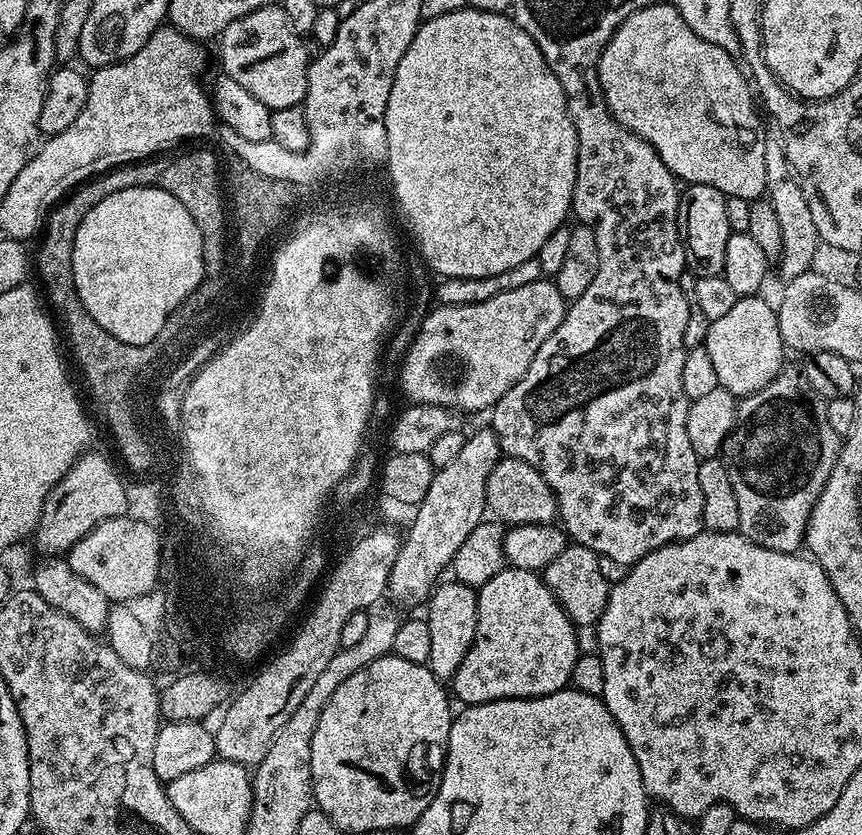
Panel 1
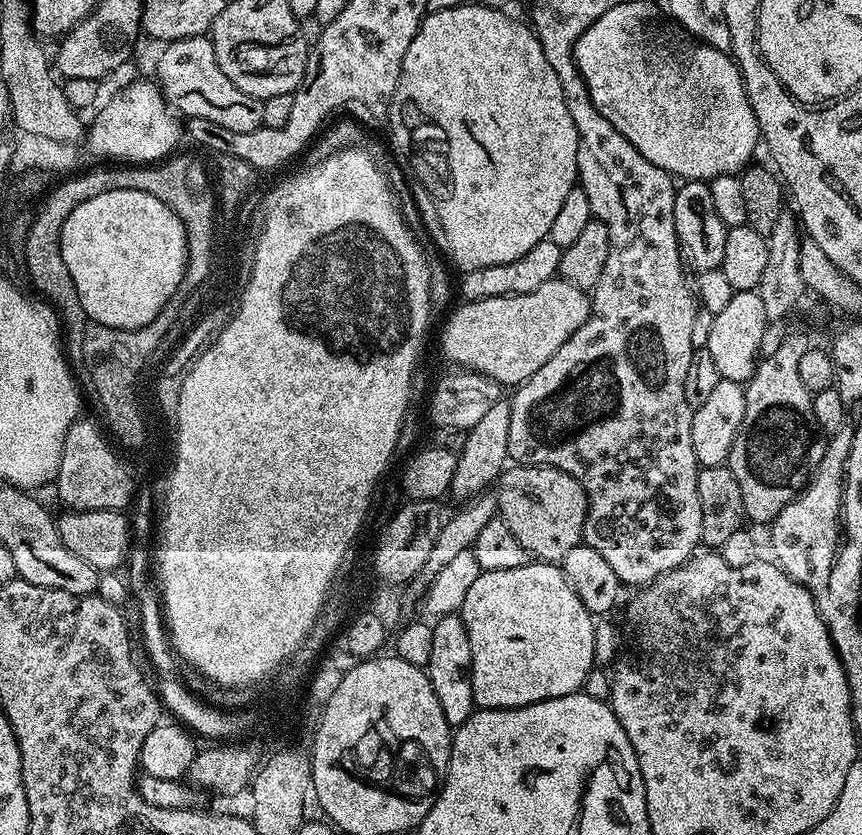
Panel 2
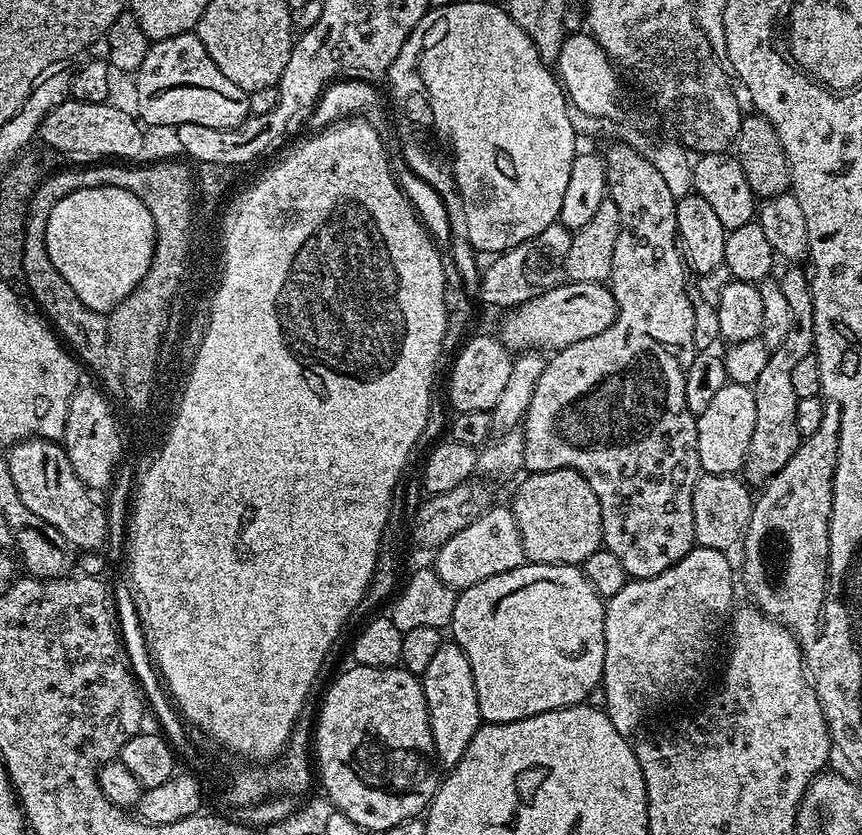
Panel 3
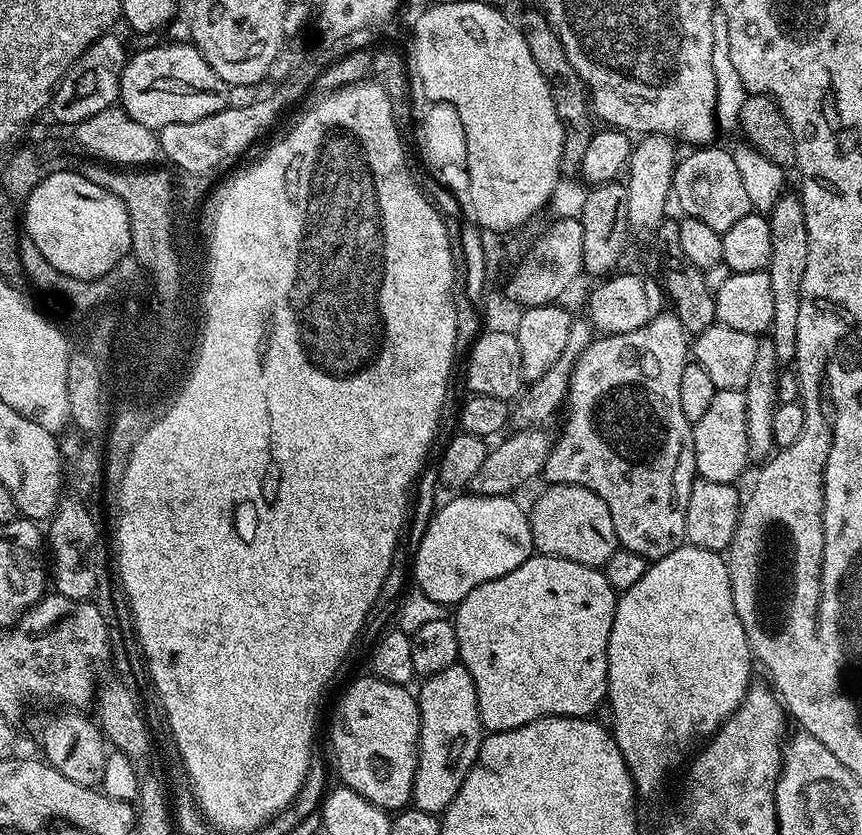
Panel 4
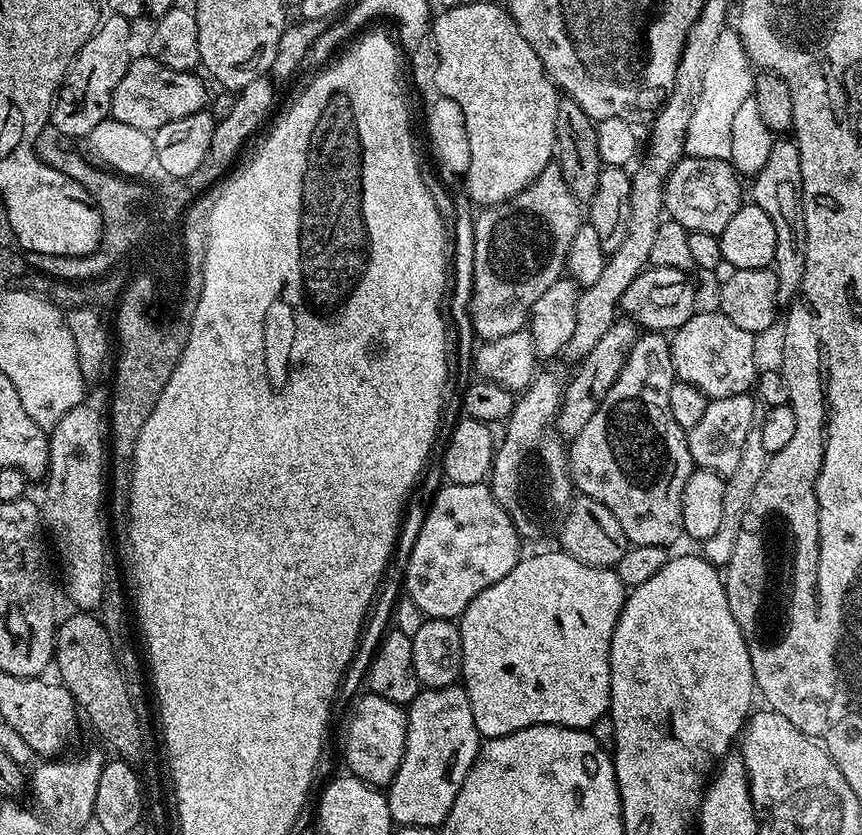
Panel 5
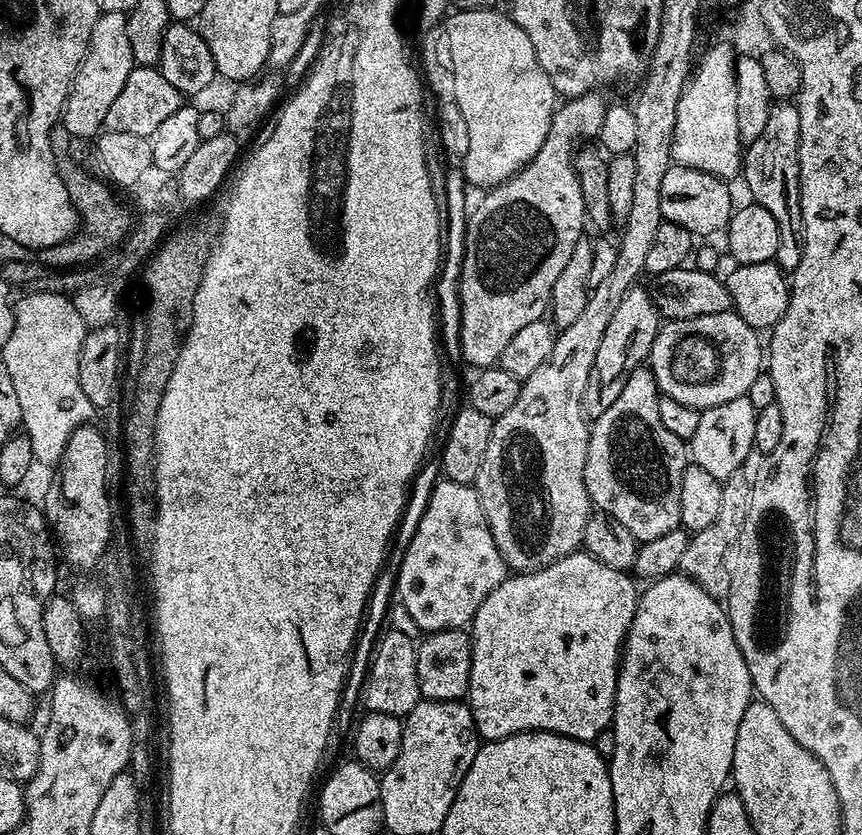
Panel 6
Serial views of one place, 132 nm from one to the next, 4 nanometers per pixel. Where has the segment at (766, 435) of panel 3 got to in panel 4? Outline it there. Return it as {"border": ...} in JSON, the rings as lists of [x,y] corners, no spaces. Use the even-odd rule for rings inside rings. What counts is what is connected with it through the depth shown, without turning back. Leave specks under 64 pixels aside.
{"border":[[[785,191],[779,202],[772,207],[768,216],[772,253],[766,269],[770,278],[770,290],[774,294],[774,318],[770,329],[770,338],[774,342],[776,359],[781,362],[792,362],[796,359],[796,327],[800,309],[800,291],[802,274],[806,274],[806,254],[808,253],[808,235],[804,205],[800,203],[797,193]]]}

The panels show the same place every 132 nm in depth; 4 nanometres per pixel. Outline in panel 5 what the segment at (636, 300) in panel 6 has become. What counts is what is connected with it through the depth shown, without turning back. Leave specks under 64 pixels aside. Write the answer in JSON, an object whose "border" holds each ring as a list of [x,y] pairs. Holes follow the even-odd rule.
{"border":[[[618,318],[610,326],[610,330],[606,330],[606,334],[598,338],[594,350],[590,350],[590,354],[586,354],[586,358],[579,361],[577,368],[580,369],[573,374],[572,381],[566,384],[562,392],[560,410],[554,419],[557,433],[560,431],[565,438],[571,438],[579,434],[582,426],[586,426],[586,422],[590,422],[594,410],[598,410],[600,399],[610,390],[610,386],[620,373],[624,359],[628,356],[628,349],[632,347],[637,335],[637,325],[627,318]]]}

